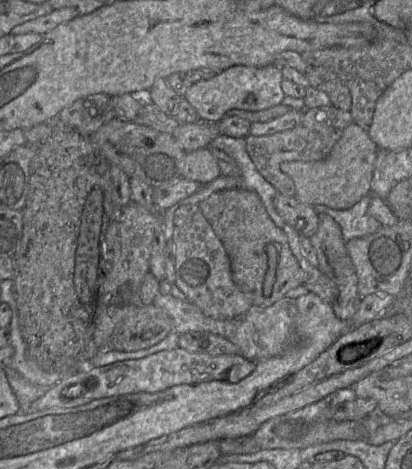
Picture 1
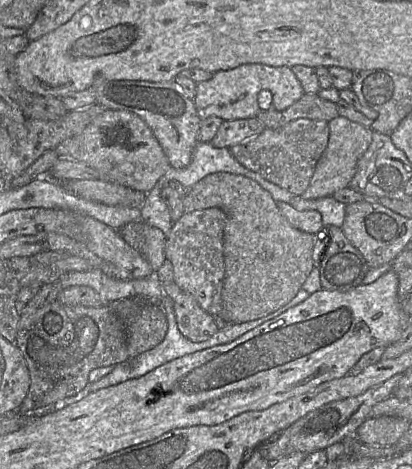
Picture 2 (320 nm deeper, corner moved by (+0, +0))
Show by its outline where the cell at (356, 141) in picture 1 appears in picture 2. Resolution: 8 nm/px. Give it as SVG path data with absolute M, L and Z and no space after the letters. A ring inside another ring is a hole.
M338 116L328 122L328 145L317 162L308 188L301 195L305 199L317 199L332 196L336 191L348 187L356 174L360 157L372 142L373 131L347 118Z

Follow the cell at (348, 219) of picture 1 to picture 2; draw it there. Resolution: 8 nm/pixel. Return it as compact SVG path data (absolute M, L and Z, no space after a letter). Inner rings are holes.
M301 195L293 196L290 204L299 211L318 211L322 216L324 228L330 226L341 228L346 216L347 205L332 196L317 199L305 199Z

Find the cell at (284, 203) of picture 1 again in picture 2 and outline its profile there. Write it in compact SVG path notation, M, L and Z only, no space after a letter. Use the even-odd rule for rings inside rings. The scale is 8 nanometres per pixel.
M336 226L328 228L329 243L320 263L322 289L347 292L360 286L370 266Z

